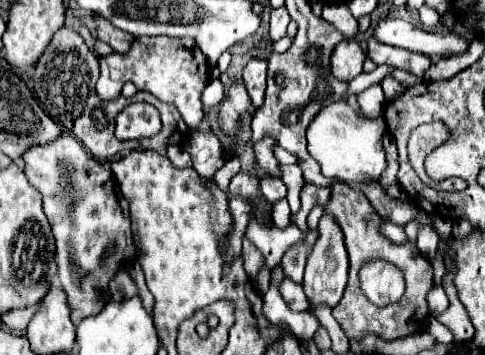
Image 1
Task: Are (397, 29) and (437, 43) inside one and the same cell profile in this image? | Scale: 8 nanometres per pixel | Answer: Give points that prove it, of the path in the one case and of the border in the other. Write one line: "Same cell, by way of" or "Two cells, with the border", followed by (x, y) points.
Same cell, by way of (417, 40)

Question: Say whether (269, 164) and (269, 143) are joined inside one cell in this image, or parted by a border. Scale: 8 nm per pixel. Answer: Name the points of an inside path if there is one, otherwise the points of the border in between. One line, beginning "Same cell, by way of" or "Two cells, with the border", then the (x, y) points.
Same cell, by way of (264, 152)

